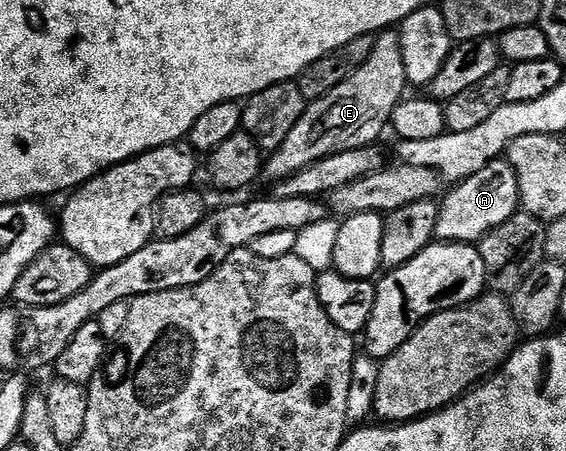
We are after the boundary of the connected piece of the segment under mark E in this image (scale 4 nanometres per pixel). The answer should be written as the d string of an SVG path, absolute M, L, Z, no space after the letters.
M385 29L375 36L374 49L362 69L346 77L338 89L330 89L326 97L311 100L305 106L298 125L290 129L290 137L282 141L279 151L267 156L263 178L274 184L334 153L375 144L375 139L391 124L394 109L405 98L407 91L404 90L409 90L409 87L399 30Z

